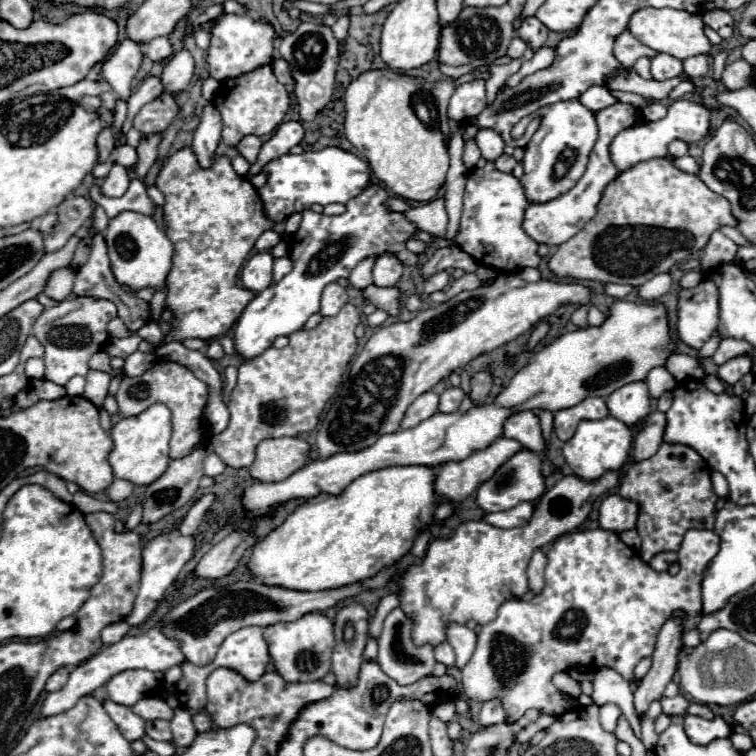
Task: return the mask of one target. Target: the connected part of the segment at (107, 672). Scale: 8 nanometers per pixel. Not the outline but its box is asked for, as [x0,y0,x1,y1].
[41,626,185,716]

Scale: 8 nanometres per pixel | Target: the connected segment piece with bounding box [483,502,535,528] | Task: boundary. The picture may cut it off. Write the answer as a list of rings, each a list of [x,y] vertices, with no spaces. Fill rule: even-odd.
[[[523,502],[523,504],[517,504],[511,510],[487,514],[483,520],[487,520],[489,524],[495,524],[497,528],[513,528],[513,526],[527,524],[531,520],[533,512],[535,512],[535,506],[531,502]]]

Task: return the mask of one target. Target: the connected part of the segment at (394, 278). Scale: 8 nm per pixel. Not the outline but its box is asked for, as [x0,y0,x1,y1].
[373,256,403,286]

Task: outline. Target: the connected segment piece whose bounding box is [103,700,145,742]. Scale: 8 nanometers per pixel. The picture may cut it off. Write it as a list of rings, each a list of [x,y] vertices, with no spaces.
[[[105,700],[103,702],[107,714],[113,718],[113,722],[117,724],[117,728],[121,730],[121,734],[133,742],[133,740],[139,740],[143,734],[145,734],[145,720],[139,718],[131,708],[127,706],[121,706],[121,704],[115,704],[111,700]]]

